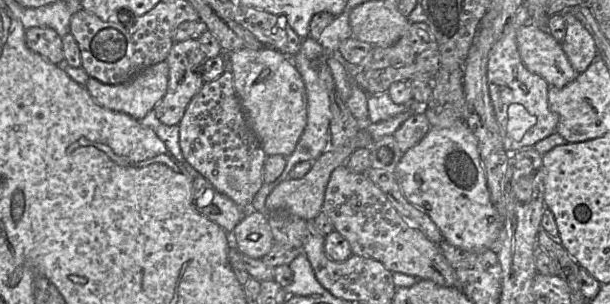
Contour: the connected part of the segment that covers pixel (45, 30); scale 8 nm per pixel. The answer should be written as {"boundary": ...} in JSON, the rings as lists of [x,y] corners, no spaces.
{"boundary":[[[32,27],[25,31],[26,45],[54,65],[64,65],[62,38],[49,27]]]}

